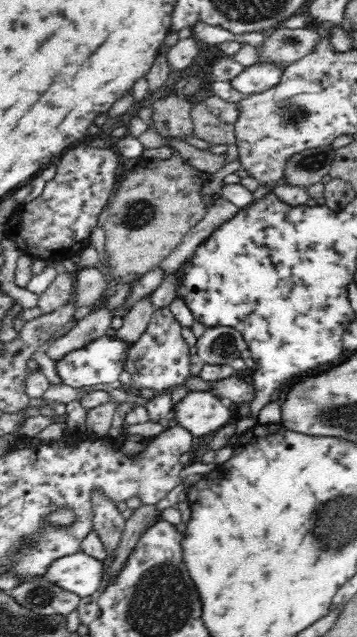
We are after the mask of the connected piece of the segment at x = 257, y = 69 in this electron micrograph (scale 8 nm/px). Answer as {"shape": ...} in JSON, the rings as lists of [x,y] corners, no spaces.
{"shape":[[[255,63],[246,67],[238,76],[228,82],[238,93],[249,96],[262,93],[274,87],[282,75],[284,67],[276,67],[271,63]]]}

